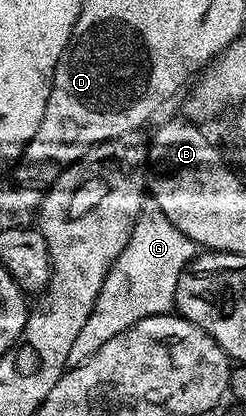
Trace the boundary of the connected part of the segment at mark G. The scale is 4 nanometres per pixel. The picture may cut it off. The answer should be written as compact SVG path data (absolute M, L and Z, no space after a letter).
M150 195L144 196L143 206L137 215L137 223L133 227L133 235L129 235L129 243L125 243L125 251L121 251L121 255L117 255L117 259L113 263L113 267L109 271L109 275L105 279L105 283L101 283L101 291L97 295L97 299L93 303L93 311L89 315L89 319L85 319L85 327L81 327L81 332L77 334L77 339L73 342L76 351L94 351L105 347L105 343L109 343L109 339L113 339L117 335L121 335L121 331L125 331L129 327L133 327L133 323L137 323L146 317L153 315L161 315L162 313L170 313L175 309L175 292L177 291L177 283L182 279L183 274L187 272L193 258L196 256L197 249L194 244L188 242L185 235L181 235L181 231L177 231L177 227L173 227L173 223L169 223L169 219L165 219L165 211L161 211L161 207L157 207L157 203Z

